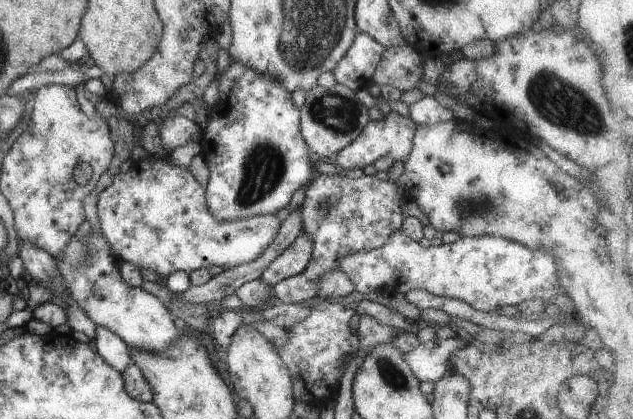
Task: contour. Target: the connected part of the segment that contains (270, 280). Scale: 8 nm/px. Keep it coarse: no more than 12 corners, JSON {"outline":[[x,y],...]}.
{"outline":[[301,231],[259,277],[264,285],[302,273],[312,238]]}

